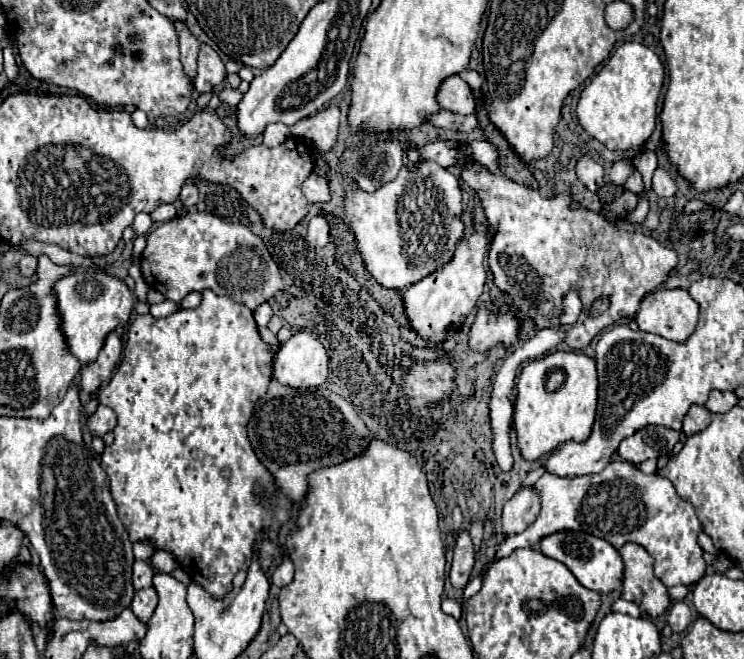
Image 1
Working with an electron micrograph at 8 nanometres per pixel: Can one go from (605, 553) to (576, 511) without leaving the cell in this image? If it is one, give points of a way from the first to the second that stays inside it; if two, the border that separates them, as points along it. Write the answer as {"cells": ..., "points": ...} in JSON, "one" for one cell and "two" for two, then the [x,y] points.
{"cells":"two","points":[[537,548],[540,539],[546,537],[546,535],[557,533],[558,531],[581,531],[604,538],[618,550]]}

